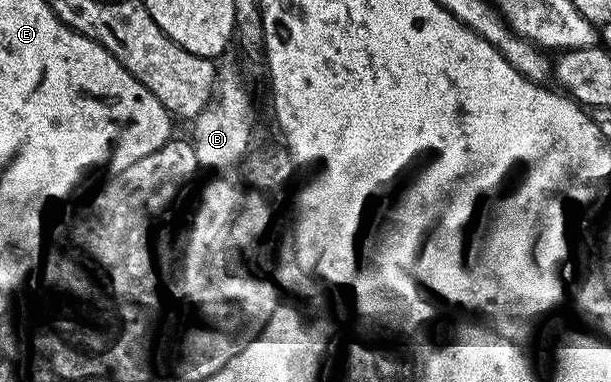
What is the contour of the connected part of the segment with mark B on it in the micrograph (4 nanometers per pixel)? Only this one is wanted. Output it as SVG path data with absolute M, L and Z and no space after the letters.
M224 58L218 64L214 91L205 109L192 120L189 139L194 155L202 168L217 169L219 173L239 162L248 154L253 127L253 101L251 91L239 76L239 67L233 60Z

